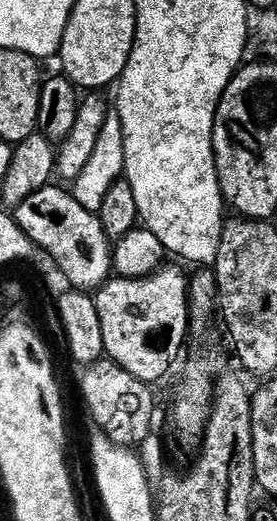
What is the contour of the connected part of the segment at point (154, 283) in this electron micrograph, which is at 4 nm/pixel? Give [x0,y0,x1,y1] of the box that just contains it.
[94,269,190,384]

